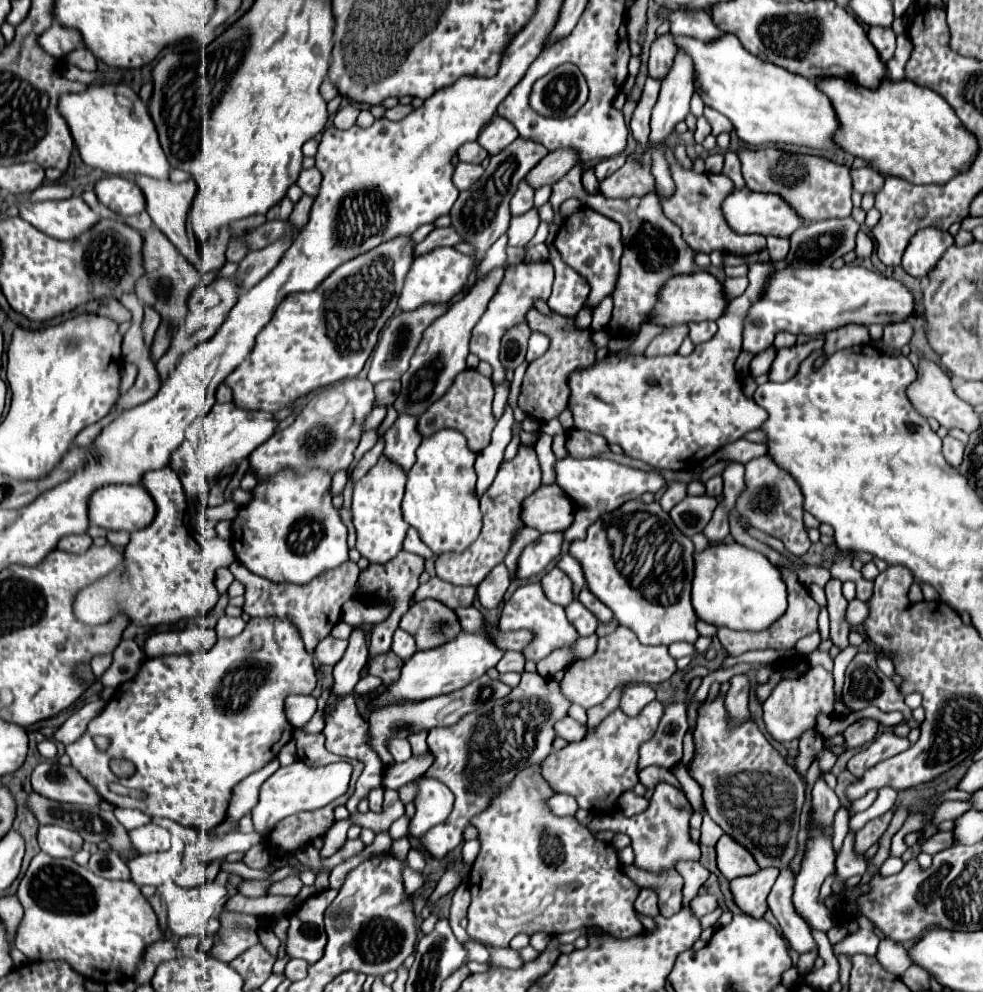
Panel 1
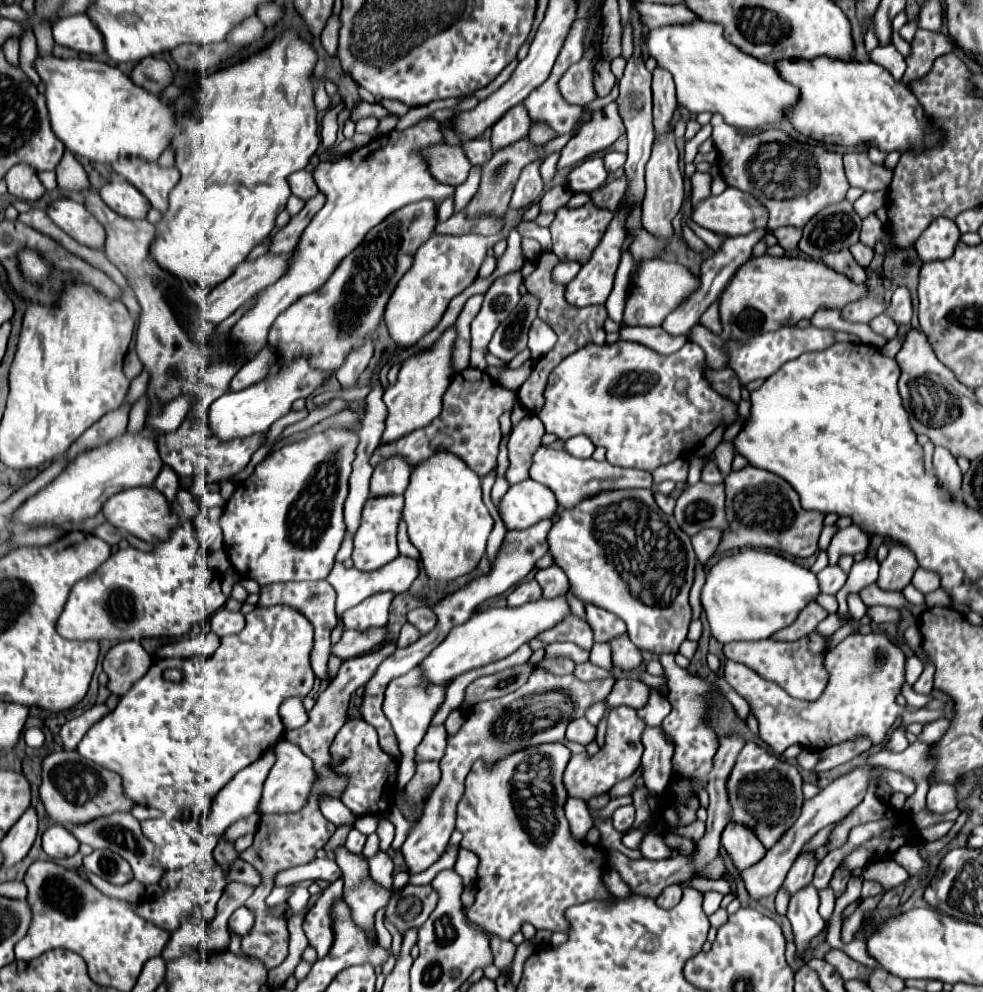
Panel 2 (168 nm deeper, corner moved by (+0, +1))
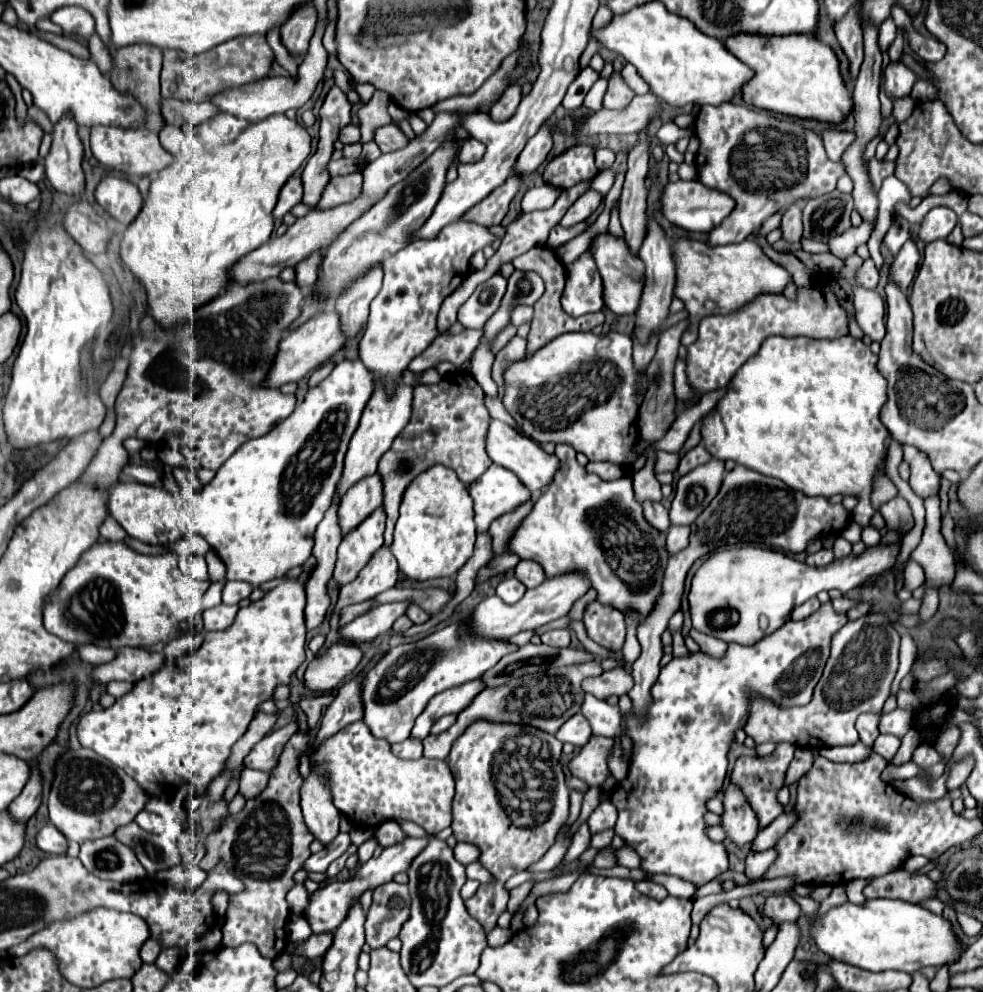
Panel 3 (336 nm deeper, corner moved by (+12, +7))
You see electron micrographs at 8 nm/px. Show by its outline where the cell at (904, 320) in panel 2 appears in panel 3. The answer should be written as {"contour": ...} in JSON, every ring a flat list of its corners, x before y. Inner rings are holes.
{"contour":[[908,240,902,250,898,252,896,260,894,260,894,266,890,270,890,276,892,280,904,290,908,292,908,286,916,274,916,268,920,264,920,252,918,252,918,246,914,240]]}

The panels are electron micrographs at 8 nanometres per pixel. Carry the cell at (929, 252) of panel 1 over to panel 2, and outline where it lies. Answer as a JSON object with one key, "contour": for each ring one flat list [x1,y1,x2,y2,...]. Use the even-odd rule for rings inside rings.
{"contour":[[936,218,936,222,932,222,928,230,924,230,924,234,920,234,920,238,914,242,914,250,918,252,918,258,922,262,944,260,952,256,958,238,960,230,952,220]]}

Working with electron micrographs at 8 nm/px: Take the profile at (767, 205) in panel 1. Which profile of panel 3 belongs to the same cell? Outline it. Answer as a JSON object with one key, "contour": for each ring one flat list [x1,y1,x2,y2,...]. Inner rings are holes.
{"contour":[[678,180,678,182,668,182,664,186,662,196,660,196,660,206,662,206,662,214,672,224,676,224,688,232,710,232,714,226,718,226,732,212,734,202,728,194,724,194,720,190,706,188,698,180,694,180,694,182]]}

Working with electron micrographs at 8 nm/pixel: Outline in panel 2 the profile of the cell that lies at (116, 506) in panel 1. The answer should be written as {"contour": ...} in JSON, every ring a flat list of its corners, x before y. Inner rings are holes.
{"contour":[[130,488,118,492,106,500,106,504,102,506,102,514,106,522,110,522,114,528,126,530,128,534,150,544,166,540,170,530,178,524,178,516,170,510,168,500,154,488]]}

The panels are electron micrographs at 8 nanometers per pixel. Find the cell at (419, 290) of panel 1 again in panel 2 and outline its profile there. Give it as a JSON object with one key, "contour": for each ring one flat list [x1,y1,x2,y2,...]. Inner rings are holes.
{"contour":[[434,234,430,240,426,240,418,248,412,268,402,276,402,280,398,282,386,306,384,320,390,330,392,340,398,346,412,346,424,334,428,334,440,322,450,300,458,296,464,288,468,288,472,280,478,276,478,268,486,256,486,250,492,248,498,240,502,240,500,234,496,236,478,236,478,234,438,236]]}

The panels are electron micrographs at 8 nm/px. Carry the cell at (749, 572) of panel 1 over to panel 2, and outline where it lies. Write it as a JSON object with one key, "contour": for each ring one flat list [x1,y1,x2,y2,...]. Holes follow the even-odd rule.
{"contour":[[740,550,722,556,706,574,700,602,706,612,712,636,722,642,764,640,790,626,798,612,818,596,816,576,792,560,768,550]]}

